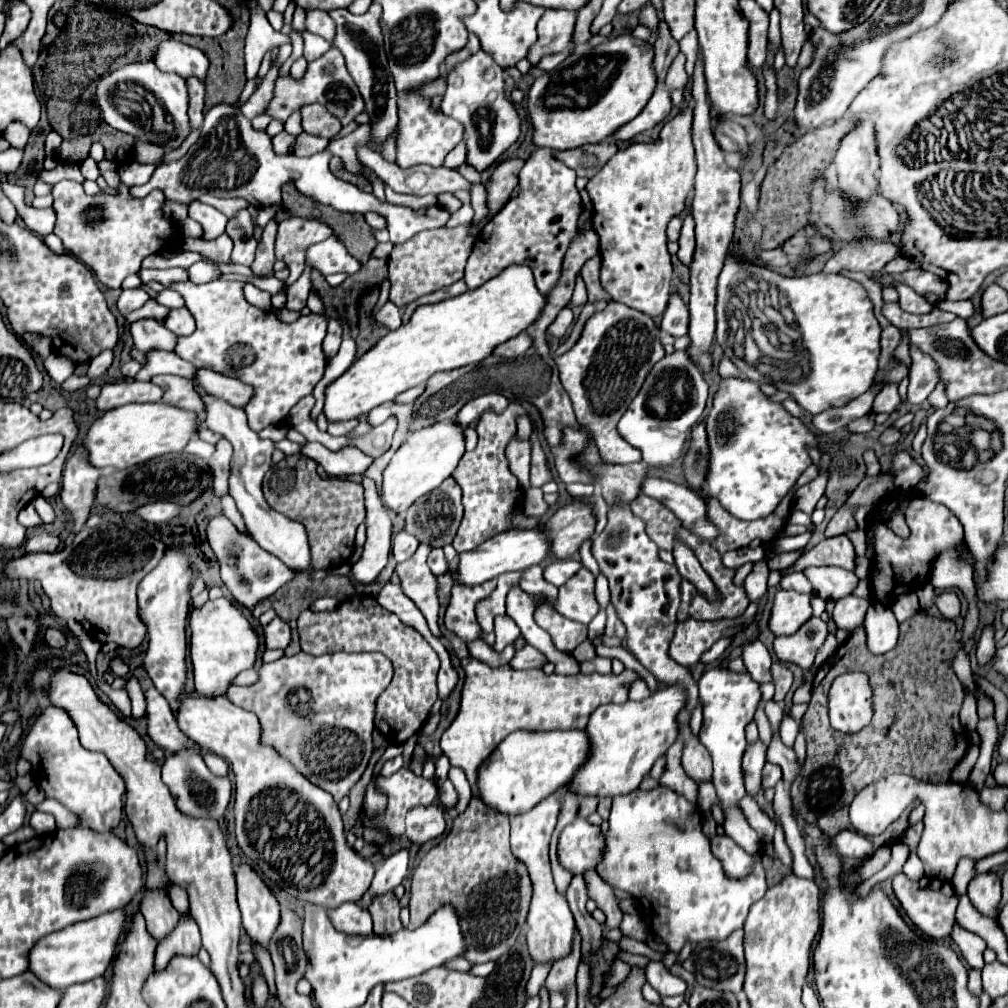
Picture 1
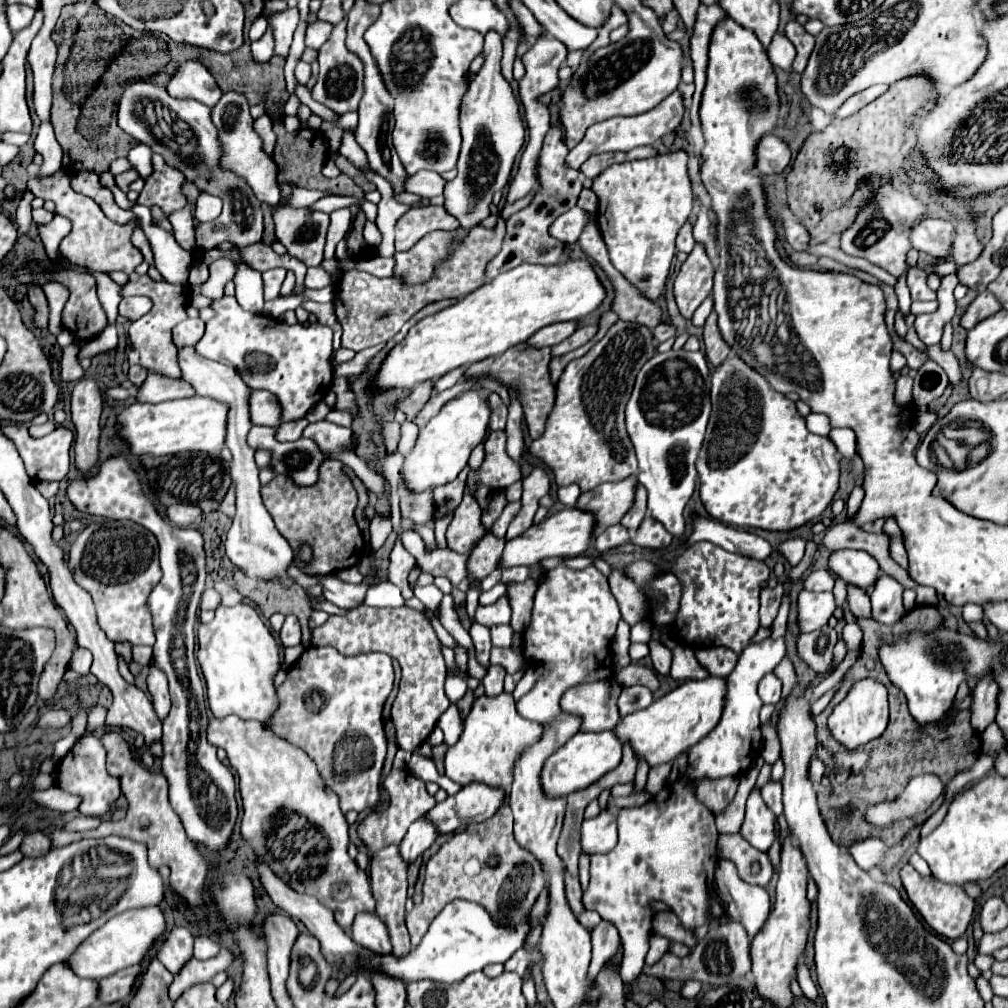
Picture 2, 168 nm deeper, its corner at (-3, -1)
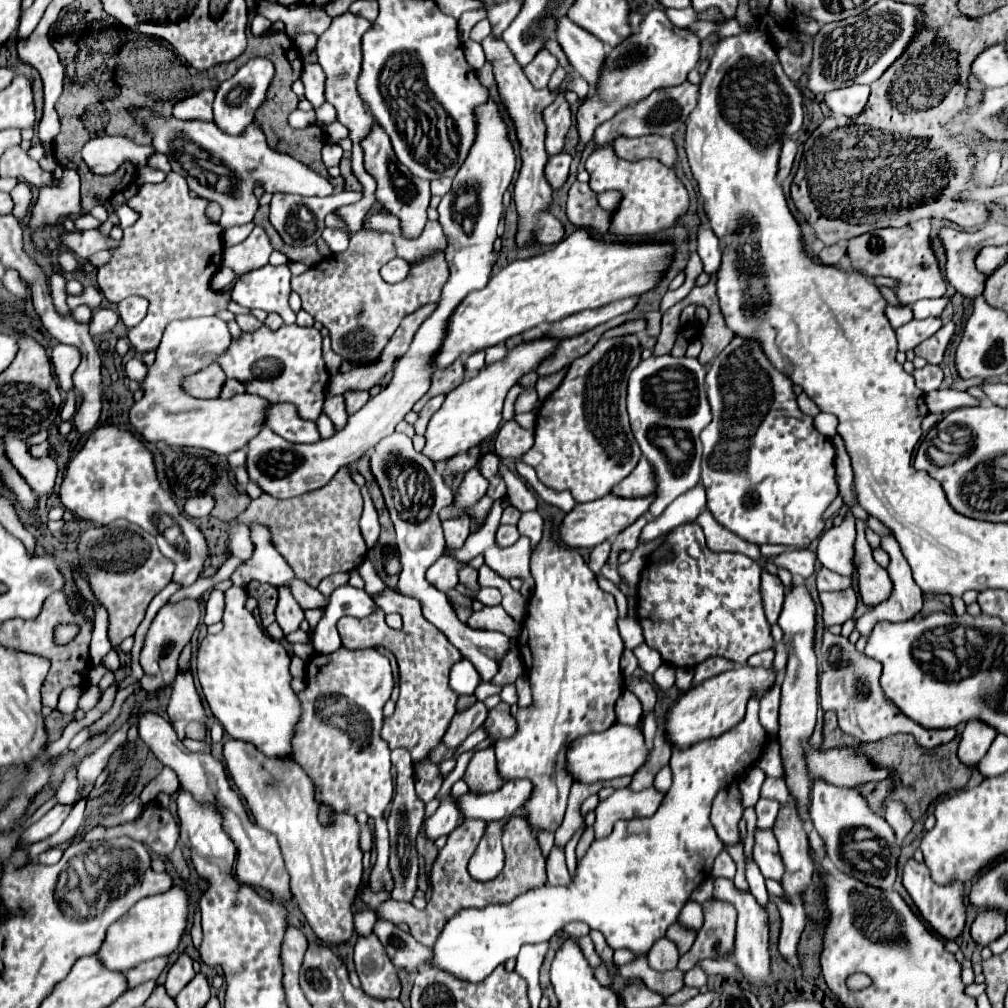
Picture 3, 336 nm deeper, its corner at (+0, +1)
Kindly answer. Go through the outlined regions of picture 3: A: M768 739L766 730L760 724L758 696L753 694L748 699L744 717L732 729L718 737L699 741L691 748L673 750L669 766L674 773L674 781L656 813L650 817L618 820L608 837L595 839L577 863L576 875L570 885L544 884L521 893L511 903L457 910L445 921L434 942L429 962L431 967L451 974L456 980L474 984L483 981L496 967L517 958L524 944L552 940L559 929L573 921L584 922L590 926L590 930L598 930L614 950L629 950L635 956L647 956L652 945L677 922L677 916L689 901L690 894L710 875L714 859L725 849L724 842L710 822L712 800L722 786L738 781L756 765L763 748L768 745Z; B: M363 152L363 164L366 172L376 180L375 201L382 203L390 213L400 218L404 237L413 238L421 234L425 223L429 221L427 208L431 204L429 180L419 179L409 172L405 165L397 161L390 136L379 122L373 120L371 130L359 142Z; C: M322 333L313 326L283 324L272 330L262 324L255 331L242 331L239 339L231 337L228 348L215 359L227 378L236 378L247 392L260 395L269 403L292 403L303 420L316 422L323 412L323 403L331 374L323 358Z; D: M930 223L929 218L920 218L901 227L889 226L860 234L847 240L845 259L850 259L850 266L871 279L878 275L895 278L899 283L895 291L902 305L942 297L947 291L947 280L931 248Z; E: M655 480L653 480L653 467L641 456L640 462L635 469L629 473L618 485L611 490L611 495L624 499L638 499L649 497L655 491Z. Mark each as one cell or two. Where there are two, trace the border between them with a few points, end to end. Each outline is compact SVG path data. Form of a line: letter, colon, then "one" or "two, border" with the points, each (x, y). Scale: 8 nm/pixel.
A: one
B: one
C: one
D: one
E: one

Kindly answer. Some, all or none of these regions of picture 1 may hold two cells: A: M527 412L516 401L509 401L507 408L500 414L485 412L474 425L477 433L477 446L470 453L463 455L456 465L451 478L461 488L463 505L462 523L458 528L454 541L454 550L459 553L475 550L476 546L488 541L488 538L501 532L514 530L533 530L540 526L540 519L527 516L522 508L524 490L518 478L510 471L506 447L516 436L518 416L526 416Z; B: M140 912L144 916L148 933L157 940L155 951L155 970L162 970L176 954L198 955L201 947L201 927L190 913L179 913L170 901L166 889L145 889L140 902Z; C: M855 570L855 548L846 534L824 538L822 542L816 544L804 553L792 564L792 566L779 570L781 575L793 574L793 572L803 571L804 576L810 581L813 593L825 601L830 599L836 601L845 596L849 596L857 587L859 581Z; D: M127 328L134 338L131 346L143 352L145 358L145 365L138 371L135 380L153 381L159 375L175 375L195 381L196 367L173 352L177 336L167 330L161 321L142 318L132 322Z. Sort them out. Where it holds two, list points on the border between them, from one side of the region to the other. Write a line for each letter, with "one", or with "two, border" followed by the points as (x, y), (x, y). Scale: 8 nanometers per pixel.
A: one
B: two, border (180, 914), (170, 931), (157, 941)
C: two, border (802, 570), (807, 565), (825, 565), (839, 566), (853, 571)
D: two, border (172, 351), (155, 348), (149, 349), (144, 353)

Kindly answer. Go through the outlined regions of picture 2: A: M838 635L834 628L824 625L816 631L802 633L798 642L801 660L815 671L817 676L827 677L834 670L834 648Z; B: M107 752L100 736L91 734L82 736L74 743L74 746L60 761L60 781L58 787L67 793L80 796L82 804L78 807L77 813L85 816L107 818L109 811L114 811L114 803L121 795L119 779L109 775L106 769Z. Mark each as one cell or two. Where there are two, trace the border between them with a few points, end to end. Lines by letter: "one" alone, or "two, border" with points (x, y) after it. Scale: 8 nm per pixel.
A: one
B: one

